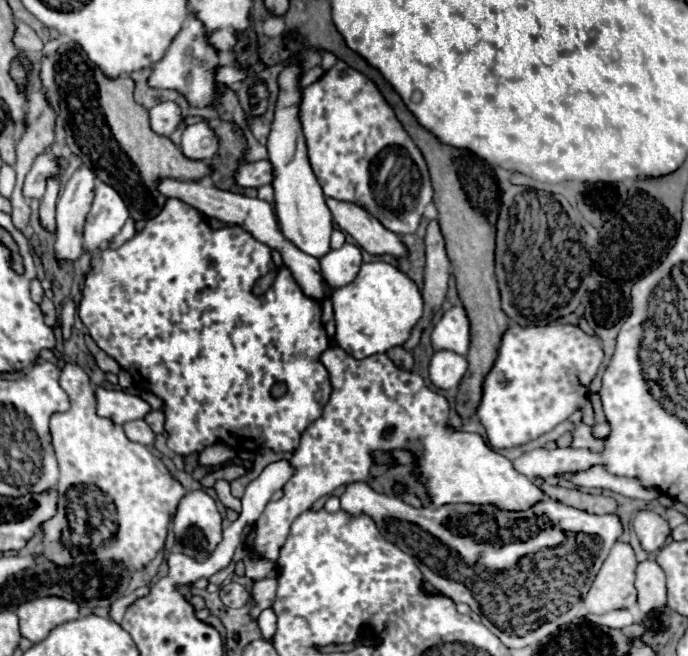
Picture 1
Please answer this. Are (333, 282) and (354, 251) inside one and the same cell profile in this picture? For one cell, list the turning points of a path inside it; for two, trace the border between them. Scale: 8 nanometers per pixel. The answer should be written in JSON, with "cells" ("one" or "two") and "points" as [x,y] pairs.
{"cells":"one","points":[[335,272]]}

